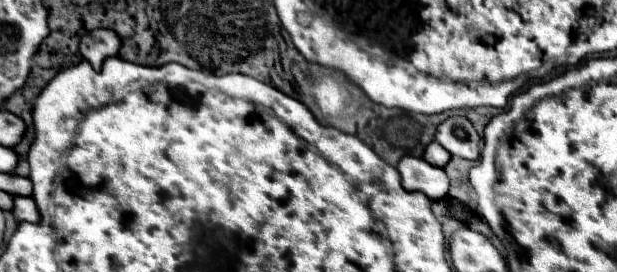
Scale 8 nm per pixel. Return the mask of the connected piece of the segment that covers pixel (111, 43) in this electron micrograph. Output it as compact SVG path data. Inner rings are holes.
M103 28L93 30L81 38L79 52L95 70L101 70L105 58L117 56L119 36L113 30L103 30Z

